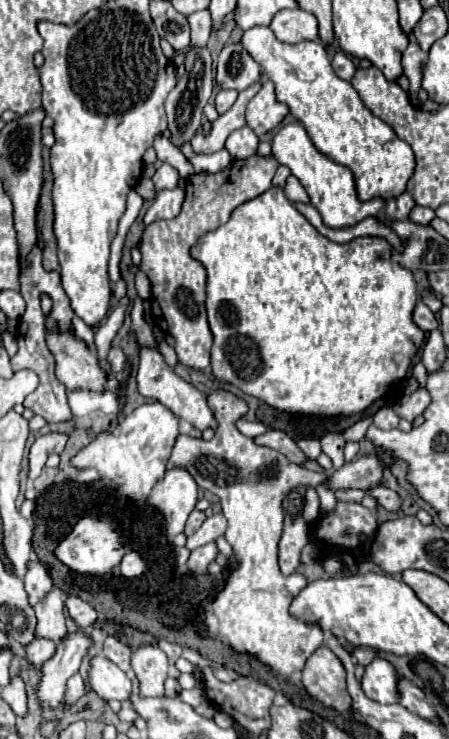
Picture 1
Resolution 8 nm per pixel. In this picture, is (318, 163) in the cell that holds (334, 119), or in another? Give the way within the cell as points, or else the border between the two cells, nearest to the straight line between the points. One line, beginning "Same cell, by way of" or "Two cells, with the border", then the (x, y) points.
Two cells, with the border (295, 121), (300, 121), (304, 125), (314, 146), (322, 154), (328, 156), (330, 160), (350, 168), (354, 175), (356, 190), (360, 199)

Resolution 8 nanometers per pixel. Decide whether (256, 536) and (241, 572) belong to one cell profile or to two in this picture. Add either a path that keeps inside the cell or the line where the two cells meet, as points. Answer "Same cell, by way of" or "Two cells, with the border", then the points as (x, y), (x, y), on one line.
Same cell, by way of (247, 554)

